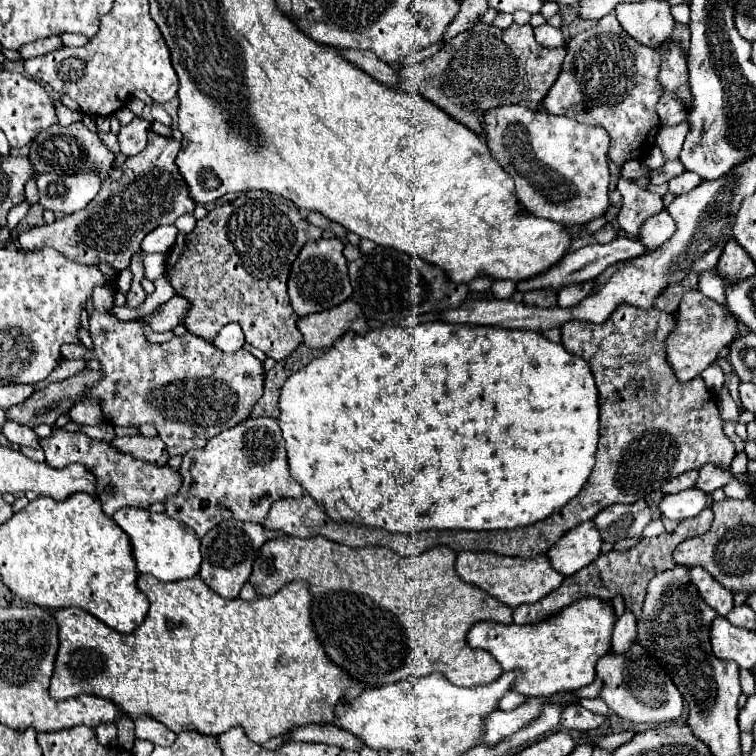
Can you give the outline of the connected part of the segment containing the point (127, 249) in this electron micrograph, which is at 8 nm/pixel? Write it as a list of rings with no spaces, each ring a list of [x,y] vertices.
[[[150,131],[146,149],[134,157],[128,157],[120,167],[116,165],[114,171],[108,173],[100,193],[90,201],[90,205],[86,209],[66,215],[66,217],[54,221],[52,225],[32,227],[32,229],[24,231],[18,237],[20,249],[34,251],[34,249],[52,247],[76,263],[84,263],[84,265],[108,263],[118,271],[126,269],[130,265],[130,257],[136,251],[140,251],[140,241],[142,241],[142,237],[146,237],[146,233],[150,233],[158,225],[174,223],[184,213],[194,213],[196,203],[190,197],[190,189],[186,189],[186,183],[182,181],[182,177],[178,173],[178,165],[174,165],[174,157],[178,155],[178,149],[180,149],[180,141],[176,141],[174,137],[162,137],[162,135],[156,135]]]

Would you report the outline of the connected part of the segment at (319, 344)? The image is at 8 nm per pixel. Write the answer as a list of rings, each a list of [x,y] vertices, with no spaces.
[[[348,299],[334,309],[302,317],[298,321],[298,329],[304,335],[304,345],[312,349],[328,349],[346,331],[366,333],[368,323],[360,305]]]

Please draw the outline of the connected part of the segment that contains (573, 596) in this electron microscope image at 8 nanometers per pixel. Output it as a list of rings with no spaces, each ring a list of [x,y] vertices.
[[[704,509],[700,515],[680,521],[676,531],[672,531],[672,533],[662,533],[662,535],[658,535],[654,539],[642,539],[636,547],[632,547],[628,551],[610,551],[606,555],[600,555],[596,561],[592,561],[590,565],[586,565],[578,573],[566,577],[562,581],[562,585],[558,589],[554,589],[552,593],[548,593],[544,599],[540,599],[540,601],[536,601],[532,605],[530,603],[518,605],[514,609],[514,623],[536,623],[536,621],[542,621],[542,619],[562,611],[564,607],[568,607],[570,603],[574,603],[574,601],[578,601],[582,597],[598,597],[598,599],[610,601],[616,593],[624,595],[626,607],[632,609],[636,613],[636,617],[640,619],[640,607],[642,607],[642,601],[644,601],[644,595],[646,595],[648,581],[656,573],[672,569],[674,567],[672,551],[676,549],[676,545],[682,543],[688,537],[704,535],[712,525],[712,517],[714,517],[712,511]]]

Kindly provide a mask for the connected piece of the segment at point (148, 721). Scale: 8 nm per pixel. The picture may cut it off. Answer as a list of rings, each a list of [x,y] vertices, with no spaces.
[[[138,717],[134,719],[134,733],[136,733],[136,739],[148,739],[148,741],[154,741],[156,745],[172,745],[176,741],[176,733],[166,729],[166,725],[154,721],[152,717]]]

